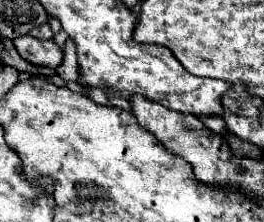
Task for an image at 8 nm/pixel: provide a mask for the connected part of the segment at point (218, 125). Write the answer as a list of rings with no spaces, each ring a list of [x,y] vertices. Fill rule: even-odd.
[[[197,115],[197,117],[203,121],[203,125],[205,125],[207,129],[211,129],[211,131],[215,131],[215,133],[219,133],[219,135],[227,133],[225,121],[223,121],[221,117],[213,117],[213,119],[207,119],[207,117],[203,117],[203,115]]]

